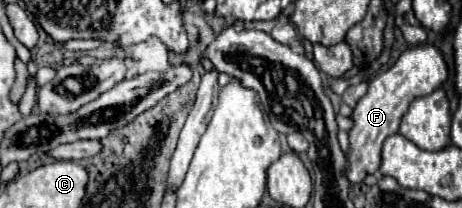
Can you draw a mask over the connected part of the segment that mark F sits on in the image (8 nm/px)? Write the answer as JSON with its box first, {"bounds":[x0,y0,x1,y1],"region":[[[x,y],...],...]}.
{"bounds":[344,46,446,184],"region":[[[418,46],[412,50],[406,50],[400,54],[400,58],[386,70],[378,72],[368,82],[368,92],[360,98],[356,108],[352,110],[352,128],[348,132],[350,136],[350,148],[346,152],[346,168],[344,176],[348,182],[360,184],[368,174],[374,174],[380,168],[380,152],[382,142],[398,132],[398,124],[402,114],[408,110],[408,104],[416,98],[428,96],[434,92],[444,80],[446,80],[446,64],[442,60],[442,54],[434,46]]]}

